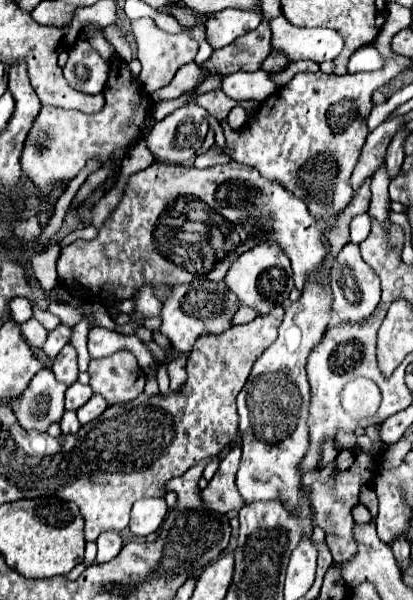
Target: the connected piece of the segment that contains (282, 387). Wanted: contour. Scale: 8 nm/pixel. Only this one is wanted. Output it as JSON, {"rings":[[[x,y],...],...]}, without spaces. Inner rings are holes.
{"rings":[[[325,256],[321,282],[305,286],[301,298],[285,310],[277,340],[259,356],[249,380],[237,396],[239,432],[243,458],[237,472],[237,488],[247,504],[253,500],[283,498],[287,508],[299,506],[299,462],[307,452],[307,412],[309,382],[305,364],[309,352],[321,342],[331,318],[329,272],[335,258]]]}

